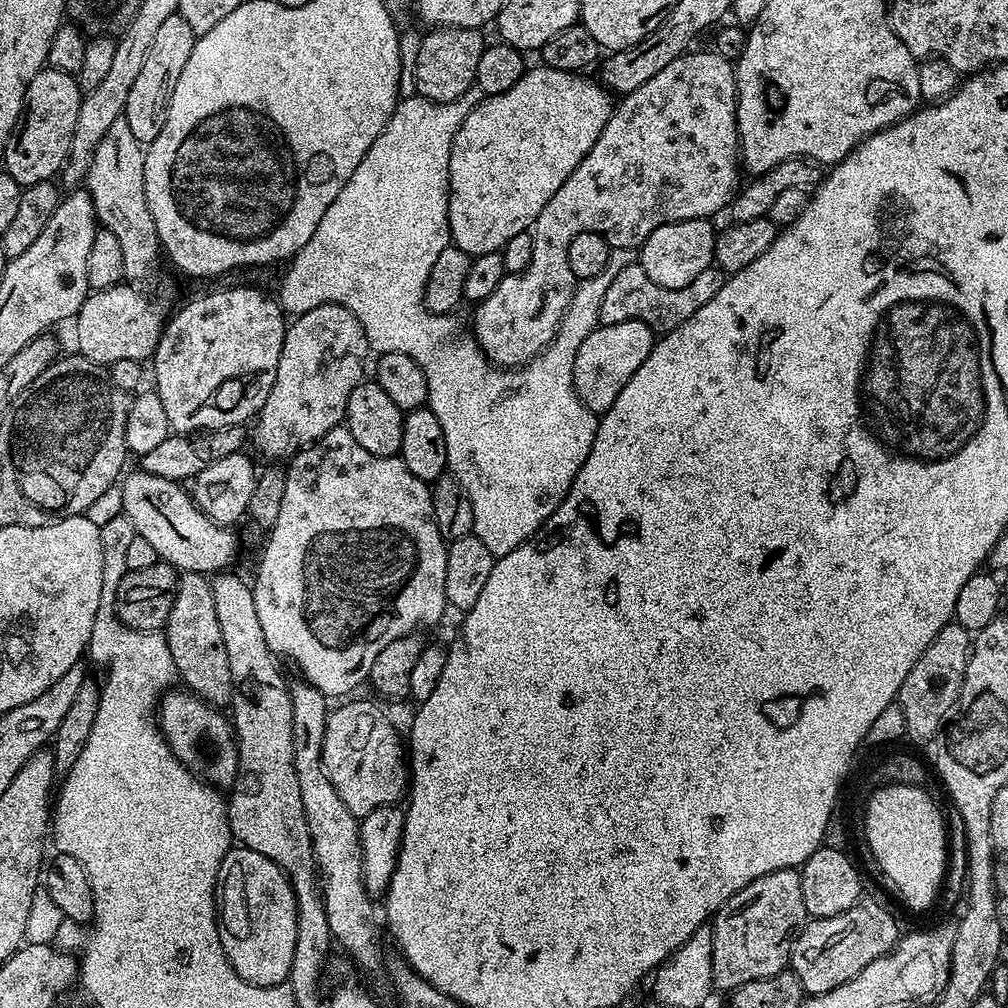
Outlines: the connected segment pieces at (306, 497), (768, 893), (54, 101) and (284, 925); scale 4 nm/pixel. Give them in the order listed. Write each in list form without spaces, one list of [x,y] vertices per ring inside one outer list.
[[[341,426],[341,427],[339,427],[339,428],[335,428],[335,429],[334,429],[334,430],[330,430],[330,431],[329,431],[329,432],[328,432],[328,433],[327,433],[327,434],[326,434],[326,435],[324,435],[324,436],[323,436],[323,437],[322,437],[322,439],[320,439],[320,440],[316,440],[316,441],[314,441],[314,443],[313,443],[313,444],[310,444],[310,445],[308,445],[308,447],[306,447],[306,448],[304,448],[304,449],[303,449],[303,450],[301,450],[301,452],[298,452],[298,453],[296,453],[296,455],[295,455],[295,456],[293,456],[293,457],[291,457],[291,460],[290,460],[290,463],[289,463],[289,464],[288,464],[288,465],[287,465],[287,468],[286,468],[286,494],[282,494],[282,510],[278,510],[278,522],[274,522],[274,526],[273,526],[273,527],[272,527],[272,528],[271,528],[271,529],[270,529],[270,531],[269,531],[269,532],[268,532],[268,533],[267,533],[267,536],[268,536],[268,541],[266,541],[266,542],[265,542],[265,544],[264,544],[264,553],[262,553],[262,554],[261,554],[261,556],[260,556],[260,569],[258,569],[258,570],[257,570],[257,572],[256,572],[256,581],[255,581],[255,580],[254,580],[254,579],[253,579],[253,580],[252,580],[252,581],[251,581],[251,584],[250,584],[250,587],[251,587],[251,589],[252,589],[252,593],[253,593],[253,594],[254,594],[254,607],[256,607],[256,609],[258,609],[258,622],[262,622],[262,634],[266,634],[266,646],[270,646],[270,650],[271,650],[271,651],[272,651],[272,652],[273,652],[273,653],[274,653],[274,654],[275,654],[275,655],[276,655],[276,656],[277,656],[277,657],[280,657],[280,658],[283,658],[283,656],[289,656],[289,658],[290,658],[290,659],[292,659],[292,660],[293,660],[293,662],[294,662],[294,663],[296,663],[296,664],[297,664],[297,666],[298,666],[298,667],[300,667],[300,672],[301,672],[301,674],[302,674],[302,675],[304,675],[304,676],[301,676],[301,677],[303,677],[303,679],[304,679],[304,680],[305,680],[305,681],[307,681],[307,683],[309,683],[309,684],[311,684],[311,685],[312,685],[312,687],[314,687],[314,688],[316,688],[316,689],[317,689],[317,690],[319,690],[319,691],[320,691],[320,692],[321,692],[321,693],[322,693],[322,695],[324,695],[324,696],[327,696],[327,697],[329,697],[329,698],[335,698],[335,696],[344,696],[344,695],[345,695],[345,696],[344,696],[344,697],[347,697],[347,696],[348,696],[348,695],[349,695],[349,694],[352,694],[352,693],[348,693],[348,694],[347,694],[347,692],[352,692],[352,691],[354,691],[354,690],[355,690],[355,688],[356,688],[356,687],[358,687],[358,686],[359,686],[359,684],[360,684],[360,683],[361,683],[361,684],[362,684],[362,685],[363,685],[363,684],[364,684],[364,683],[365,683],[365,681],[367,681],[367,679],[368,679],[368,671],[369,671],[369,670],[370,670],[370,666],[374,666],[374,658],[378,658],[378,654],[379,654],[379,652],[380,652],[380,651],[381,651],[381,650],[383,650],[383,649],[384,649],[384,647],[386,647],[386,646],[390,646],[390,642],[394,642],[394,641],[395,641],[395,640],[397,640],[397,639],[398,639],[398,638],[402,638],[402,637],[403,637],[403,636],[411,636],[411,635],[413,635],[413,633],[415,633],[415,632],[416,632],[416,631],[417,631],[417,629],[419,629],[419,628],[416,628],[416,627],[418,627],[418,626],[419,626],[419,624],[436,624],[436,623],[438,623],[438,622],[439,622],[439,620],[440,620],[440,619],[442,619],[442,618],[443,618],[443,616],[444,616],[444,608],[445,608],[445,609],[447,609],[447,608],[448,608],[448,607],[449,607],[449,602],[448,602],[448,599],[447,599],[447,598],[446,598],[446,558],[447,558],[447,557],[448,557],[448,544],[447,544],[447,543],[446,543],[446,541],[444,541],[444,539],[443,539],[443,538],[442,538],[442,534],[441,534],[441,533],[440,533],[440,531],[439,531],[439,530],[438,530],[438,522],[437,522],[437,521],[436,521],[436,519],[434,519],[434,506],[433,506],[433,505],[432,505],[432,489],[431,489],[431,487],[429,487],[429,485],[428,485],[428,484],[427,484],[427,483],[425,483],[425,481],[423,481],[423,480],[419,480],[419,479],[418,479],[418,478],[414,478],[414,474],[410,474],[410,470],[406,470],[406,466],[405,466],[405,465],[404,465],[404,462],[403,462],[403,460],[401,460],[401,459],[400,459],[400,457],[399,457],[399,455],[395,455],[395,456],[379,456],[379,455],[378,455],[378,454],[370,454],[370,450],[362,450],[362,446],[358,446],[358,442],[354,442],[354,434],[350,434],[350,430],[349,430],[349,429],[348,429],[348,427],[346,427],[346,426]]]
[[[797,869],[774,870],[738,890],[734,898],[730,898],[714,913],[711,921],[712,941],[712,986],[720,988],[725,994],[731,994],[736,989],[746,986],[746,982],[754,982],[758,978],[770,978],[774,974],[785,971],[792,958],[792,944],[798,933],[804,929],[810,917],[806,910],[806,902],[802,902],[802,882]]]
[[[45,66],[30,78],[24,95],[24,110],[2,149],[3,171],[8,172],[14,182],[22,186],[37,184],[52,180],[55,172],[57,175],[63,169],[74,138],[74,122],[78,122],[81,99],[80,84],[71,72]]]
[[[234,846],[220,867],[218,923],[226,958],[246,982],[278,986],[290,974],[296,937],[296,899],[284,871],[270,858],[243,846]]]

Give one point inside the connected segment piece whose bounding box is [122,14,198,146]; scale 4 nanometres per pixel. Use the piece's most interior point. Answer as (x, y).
(146, 107)

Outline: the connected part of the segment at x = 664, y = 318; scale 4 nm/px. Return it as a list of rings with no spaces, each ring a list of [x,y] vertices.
[[[639,262],[631,264],[618,270],[614,282],[610,282],[610,286],[606,289],[606,298],[602,298],[600,324],[617,324],[637,320],[651,326],[653,333],[669,332],[682,326],[682,322],[686,322],[686,318],[690,318],[695,312],[702,310],[702,306],[706,306],[706,302],[710,302],[710,298],[714,298],[714,294],[718,294],[718,290],[722,290],[725,279],[725,273],[713,266],[702,270],[702,274],[698,274],[698,278],[694,278],[694,282],[690,282],[690,286],[667,288],[658,286],[658,282],[650,282],[650,277],[647,276],[646,270],[642,270]]]

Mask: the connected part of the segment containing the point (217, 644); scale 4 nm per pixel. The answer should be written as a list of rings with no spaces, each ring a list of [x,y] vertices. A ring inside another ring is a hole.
[[[185,572],[177,579],[174,602],[162,631],[168,639],[177,677],[181,681],[184,679],[183,687],[212,707],[227,709],[232,703],[230,658],[226,658],[222,629],[218,626],[218,614],[214,611],[212,581],[205,573]]]

